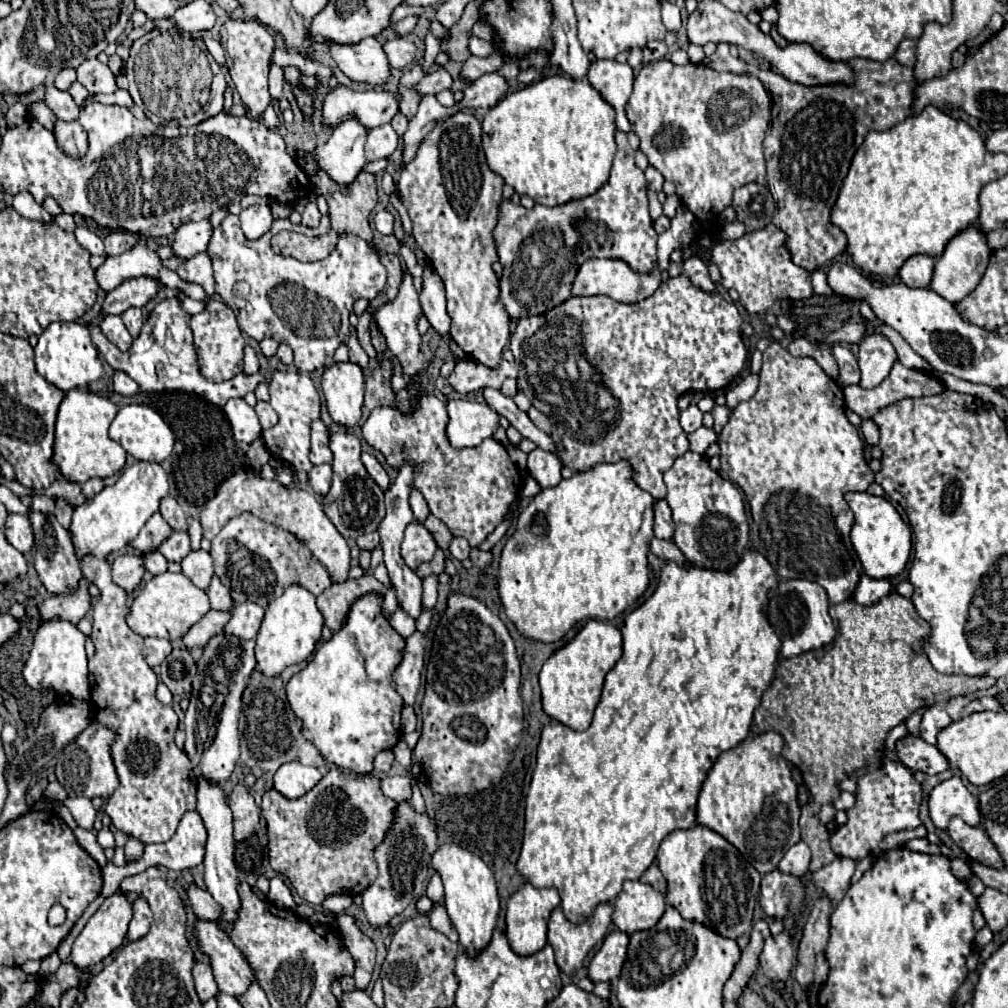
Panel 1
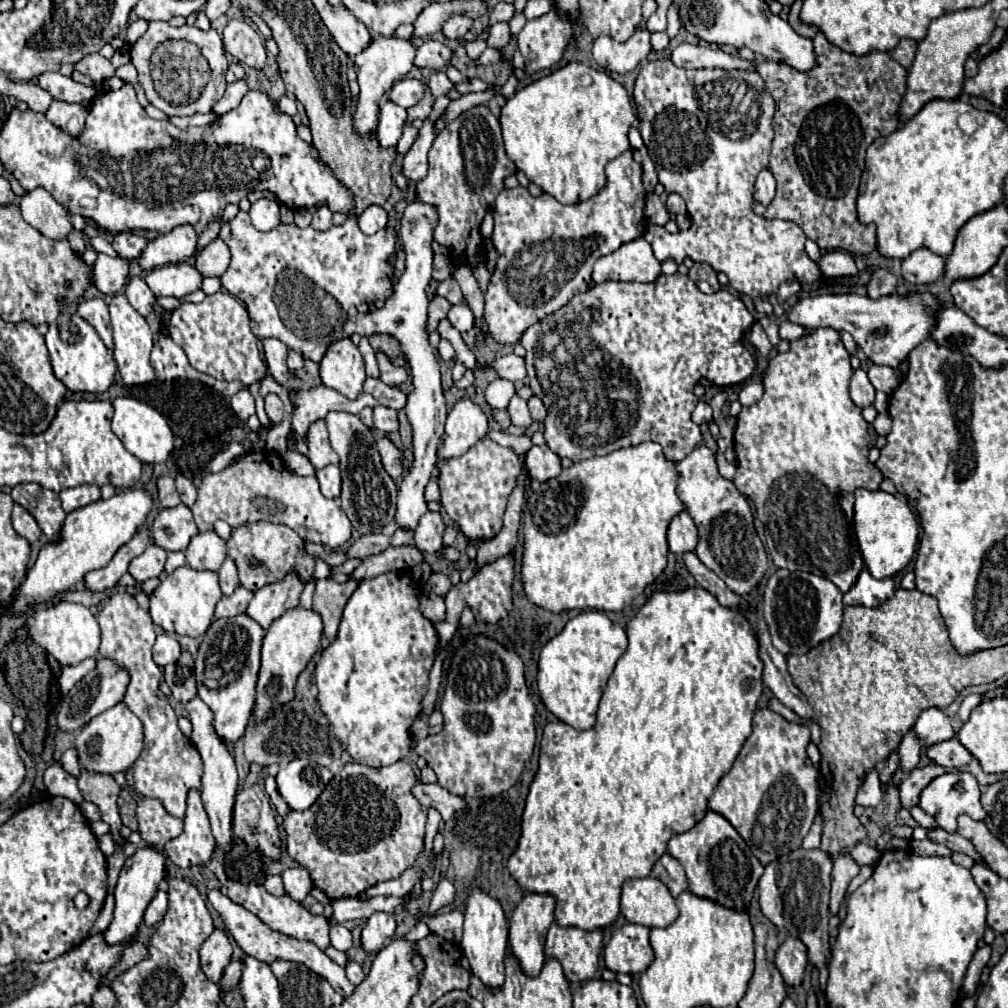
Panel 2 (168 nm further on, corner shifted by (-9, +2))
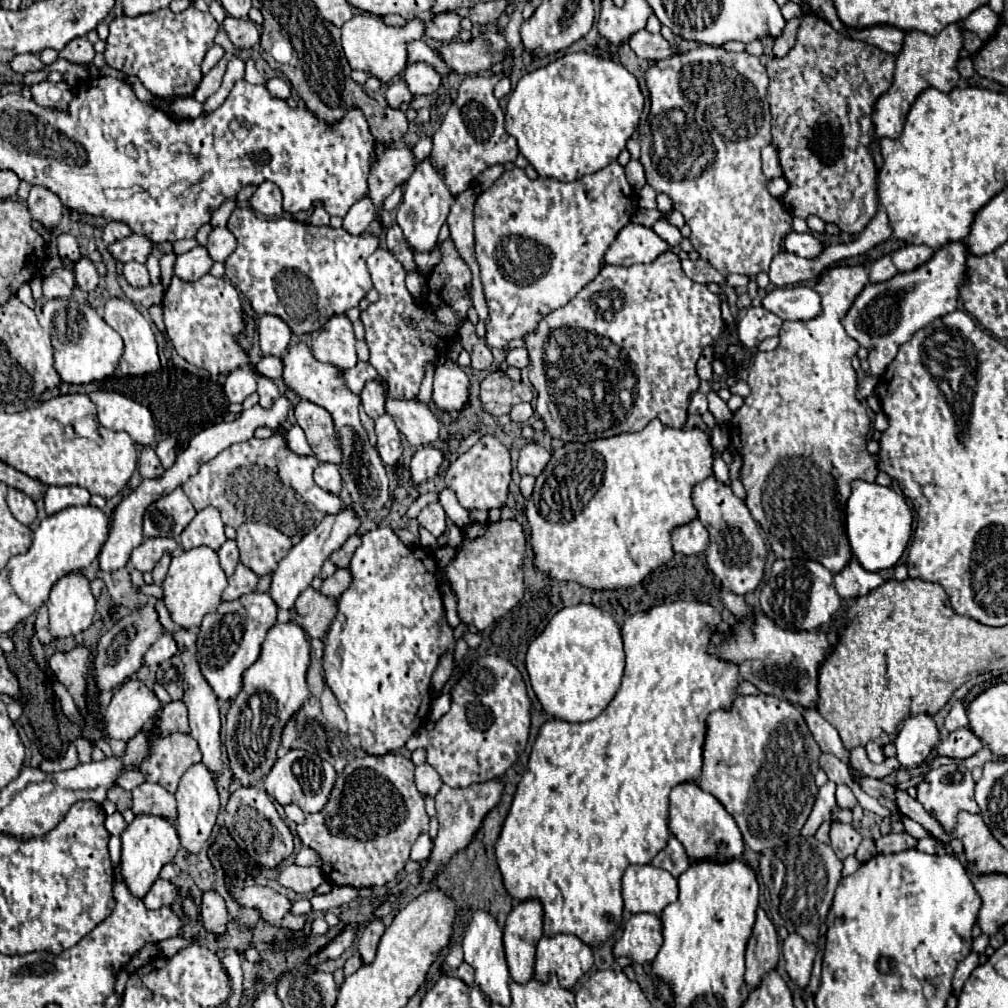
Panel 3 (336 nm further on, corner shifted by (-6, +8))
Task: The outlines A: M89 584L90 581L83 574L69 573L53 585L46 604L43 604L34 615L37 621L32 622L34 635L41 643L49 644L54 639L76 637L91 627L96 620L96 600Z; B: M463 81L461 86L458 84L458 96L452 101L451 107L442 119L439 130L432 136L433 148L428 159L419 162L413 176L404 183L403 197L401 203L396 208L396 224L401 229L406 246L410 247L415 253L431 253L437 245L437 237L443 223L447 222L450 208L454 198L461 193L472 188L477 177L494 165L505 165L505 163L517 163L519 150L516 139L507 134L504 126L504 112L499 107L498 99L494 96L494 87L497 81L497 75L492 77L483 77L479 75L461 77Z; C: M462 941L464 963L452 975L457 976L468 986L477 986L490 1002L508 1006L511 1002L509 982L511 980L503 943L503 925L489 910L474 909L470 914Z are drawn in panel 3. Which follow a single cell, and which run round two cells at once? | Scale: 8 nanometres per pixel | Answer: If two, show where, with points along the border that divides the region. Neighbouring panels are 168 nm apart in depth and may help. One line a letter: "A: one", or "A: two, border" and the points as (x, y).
A: two, border (46, 604), (47, 630), (54, 638)
B: two, border (428, 159), (429, 163), (441, 175), (446, 188), (454, 197)
C: two, border (464, 963), (466, 962), (472, 968), (476, 985)

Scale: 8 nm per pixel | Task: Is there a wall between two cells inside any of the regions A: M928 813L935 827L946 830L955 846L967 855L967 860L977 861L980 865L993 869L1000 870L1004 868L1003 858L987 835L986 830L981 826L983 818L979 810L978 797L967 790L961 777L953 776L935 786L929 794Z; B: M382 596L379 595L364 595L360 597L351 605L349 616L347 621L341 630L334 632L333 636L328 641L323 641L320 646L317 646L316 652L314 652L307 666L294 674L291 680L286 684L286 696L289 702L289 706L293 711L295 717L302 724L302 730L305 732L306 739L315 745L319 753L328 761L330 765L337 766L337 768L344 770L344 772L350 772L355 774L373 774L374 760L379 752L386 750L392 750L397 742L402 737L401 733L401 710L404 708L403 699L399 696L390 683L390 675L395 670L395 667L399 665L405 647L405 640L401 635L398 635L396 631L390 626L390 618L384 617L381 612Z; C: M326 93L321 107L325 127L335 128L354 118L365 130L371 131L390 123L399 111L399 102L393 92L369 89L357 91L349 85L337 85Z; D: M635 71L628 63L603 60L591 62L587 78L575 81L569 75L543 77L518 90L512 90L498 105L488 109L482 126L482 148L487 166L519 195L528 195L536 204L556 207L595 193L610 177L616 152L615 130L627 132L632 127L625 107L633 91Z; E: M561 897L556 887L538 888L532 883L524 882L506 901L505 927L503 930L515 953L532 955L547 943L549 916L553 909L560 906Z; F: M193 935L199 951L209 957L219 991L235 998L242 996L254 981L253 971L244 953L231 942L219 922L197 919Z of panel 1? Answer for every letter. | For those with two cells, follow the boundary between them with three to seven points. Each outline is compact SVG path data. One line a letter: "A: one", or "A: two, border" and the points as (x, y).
A: two, border (980, 826), (973, 826), (960, 816), (953, 816), (949, 820), (946, 830)
B: one
C: one
D: two, border (586, 78), (613, 110), (613, 121), (616, 129)
E: one
F: one

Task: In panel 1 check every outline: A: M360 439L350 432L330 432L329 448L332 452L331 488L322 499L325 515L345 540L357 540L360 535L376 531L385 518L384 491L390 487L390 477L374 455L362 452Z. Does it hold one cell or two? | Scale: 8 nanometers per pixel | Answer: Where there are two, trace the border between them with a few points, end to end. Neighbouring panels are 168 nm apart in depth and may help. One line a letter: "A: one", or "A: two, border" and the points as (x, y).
A: two, border (362, 452), (359, 455), (360, 461), (370, 478), (383, 492)

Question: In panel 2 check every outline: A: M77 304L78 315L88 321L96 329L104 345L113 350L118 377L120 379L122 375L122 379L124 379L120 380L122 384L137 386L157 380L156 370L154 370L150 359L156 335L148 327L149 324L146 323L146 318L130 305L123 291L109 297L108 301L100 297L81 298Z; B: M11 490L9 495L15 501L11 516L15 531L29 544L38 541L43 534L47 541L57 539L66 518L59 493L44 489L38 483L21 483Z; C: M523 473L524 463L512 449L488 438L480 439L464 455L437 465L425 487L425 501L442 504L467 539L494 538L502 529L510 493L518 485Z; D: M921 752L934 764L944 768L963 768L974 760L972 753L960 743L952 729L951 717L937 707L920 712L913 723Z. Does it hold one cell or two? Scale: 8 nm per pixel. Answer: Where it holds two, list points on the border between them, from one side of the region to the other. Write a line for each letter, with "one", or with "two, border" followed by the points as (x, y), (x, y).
A: two, border (108, 301), (108, 320), (113, 350)
B: two, border (15, 503), (19, 503), (33, 517), (43, 533)
C: two, border (437, 470), (436, 481), (439, 486), (439, 501)
D: two, border (955, 736), (941, 742), (935, 742), (924, 752)

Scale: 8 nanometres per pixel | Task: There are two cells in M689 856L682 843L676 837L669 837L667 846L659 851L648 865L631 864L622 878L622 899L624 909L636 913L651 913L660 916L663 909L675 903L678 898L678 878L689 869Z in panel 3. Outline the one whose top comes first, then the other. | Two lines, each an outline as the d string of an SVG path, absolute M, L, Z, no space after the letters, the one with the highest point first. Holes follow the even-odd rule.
M669 837L667 846L659 851L651 861L650 865L669 871L675 879L678 879L691 865L689 856L685 852L682 843L676 837Z
M631 864L622 878L624 909L660 916L663 909L678 898L678 879L669 871L653 865Z

